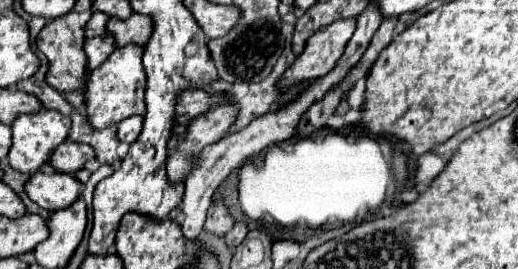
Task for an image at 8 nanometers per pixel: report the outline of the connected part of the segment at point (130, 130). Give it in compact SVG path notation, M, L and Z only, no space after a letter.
M133 115L133 117L129 117L129 119L119 123L119 133L117 135L121 135L121 141L133 143L139 137L141 127L143 127L143 117L141 115Z

